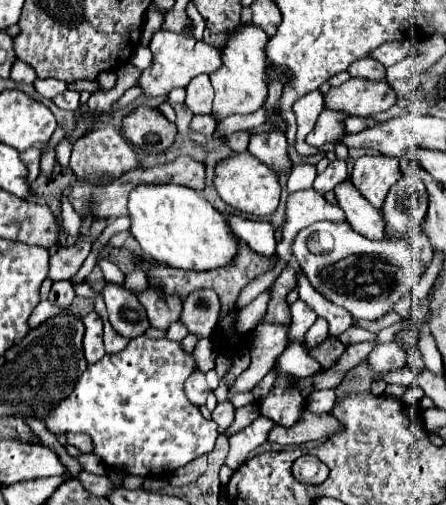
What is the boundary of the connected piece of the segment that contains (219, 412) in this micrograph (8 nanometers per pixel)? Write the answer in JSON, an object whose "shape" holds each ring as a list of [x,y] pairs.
{"shape":[[[223,401],[223,403],[219,403],[219,405],[215,407],[215,411],[213,411],[213,421],[217,423],[219,433],[223,433],[223,431],[229,429],[229,425],[233,423],[233,415],[235,415],[235,407],[233,407],[229,401]]]}

